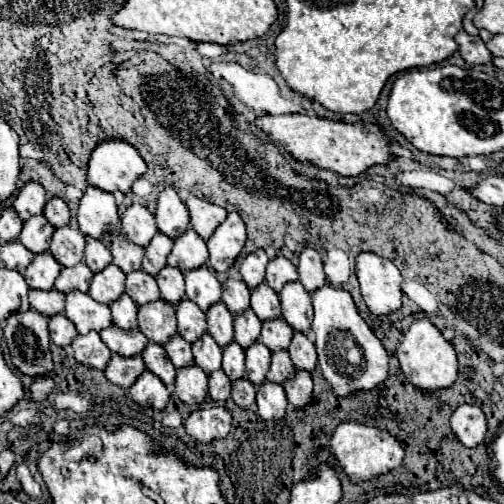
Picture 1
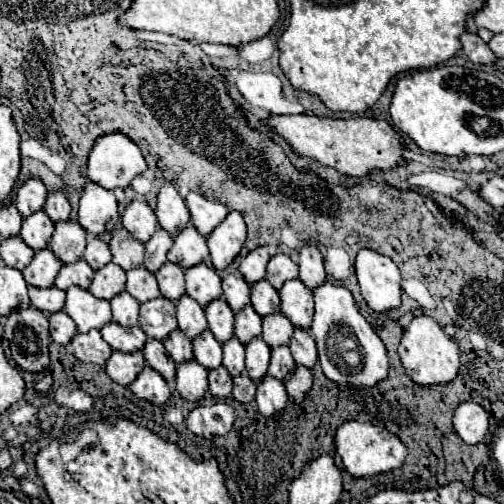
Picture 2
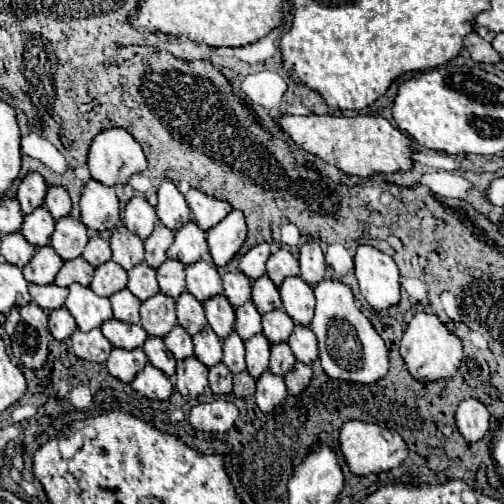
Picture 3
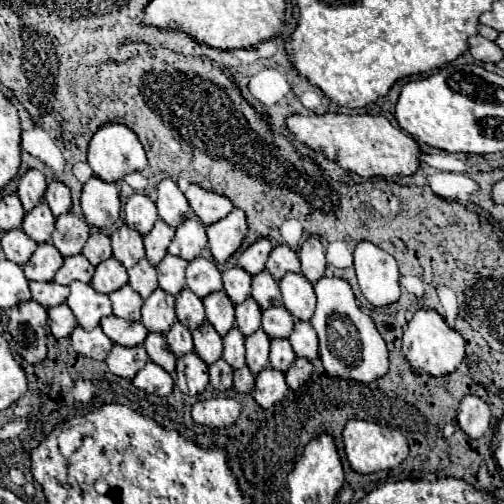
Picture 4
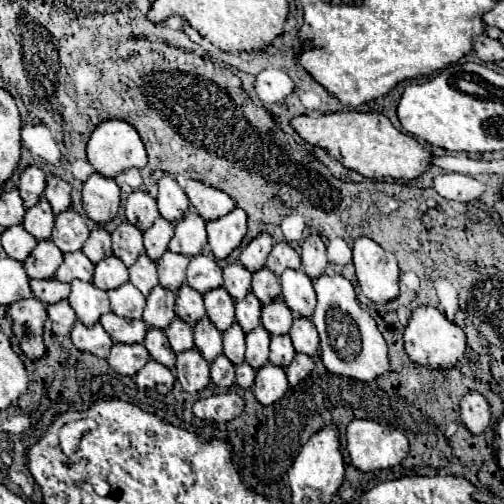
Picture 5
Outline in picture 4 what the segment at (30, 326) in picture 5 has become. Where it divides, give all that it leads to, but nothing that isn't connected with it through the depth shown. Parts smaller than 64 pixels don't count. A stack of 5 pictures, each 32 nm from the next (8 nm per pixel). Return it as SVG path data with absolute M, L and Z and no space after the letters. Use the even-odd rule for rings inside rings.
M30 300L8 310L8 332L14 340L14 350L28 364L40 364L46 358L48 314L46 308Z

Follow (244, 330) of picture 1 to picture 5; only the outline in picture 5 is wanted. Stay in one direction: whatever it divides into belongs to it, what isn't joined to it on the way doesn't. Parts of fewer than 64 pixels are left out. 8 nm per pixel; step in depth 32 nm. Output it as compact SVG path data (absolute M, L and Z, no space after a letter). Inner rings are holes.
M252 292L244 300L236 302L236 322L242 326L246 334L260 326L260 310L262 306Z

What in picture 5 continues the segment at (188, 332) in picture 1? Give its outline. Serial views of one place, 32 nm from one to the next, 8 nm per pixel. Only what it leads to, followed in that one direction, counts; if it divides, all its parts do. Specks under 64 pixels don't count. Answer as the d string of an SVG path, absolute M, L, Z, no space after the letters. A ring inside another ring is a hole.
M184 284L178 290L178 296L176 296L176 316L180 316L180 320L184 320L184 322L188 322L192 326L206 316L202 296L196 290L192 290L188 284Z

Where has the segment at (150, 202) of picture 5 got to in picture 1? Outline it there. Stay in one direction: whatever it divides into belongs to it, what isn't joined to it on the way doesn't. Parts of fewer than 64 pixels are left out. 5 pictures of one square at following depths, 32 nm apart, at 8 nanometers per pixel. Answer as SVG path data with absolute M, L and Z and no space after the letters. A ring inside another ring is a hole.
M132 204L124 212L122 230L128 236L128 240L132 240L134 244L138 244L142 248L146 248L150 244L150 240L154 238L154 234L158 232L152 212L142 204Z

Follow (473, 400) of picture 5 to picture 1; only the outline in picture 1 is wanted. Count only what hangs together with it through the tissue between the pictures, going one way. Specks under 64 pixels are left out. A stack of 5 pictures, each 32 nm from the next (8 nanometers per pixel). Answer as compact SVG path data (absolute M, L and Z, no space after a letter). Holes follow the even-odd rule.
M462 404L454 410L450 418L450 426L454 436L464 444L466 448L474 448L482 444L486 434L486 418L480 406L474 404Z

